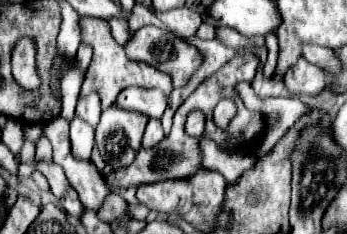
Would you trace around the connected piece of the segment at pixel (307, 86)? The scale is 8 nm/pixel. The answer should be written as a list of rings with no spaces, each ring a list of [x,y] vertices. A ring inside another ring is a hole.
[[[304,57],[284,75],[284,85],[292,95],[318,95],[324,91],[324,83],[328,83],[326,71],[308,63]]]

